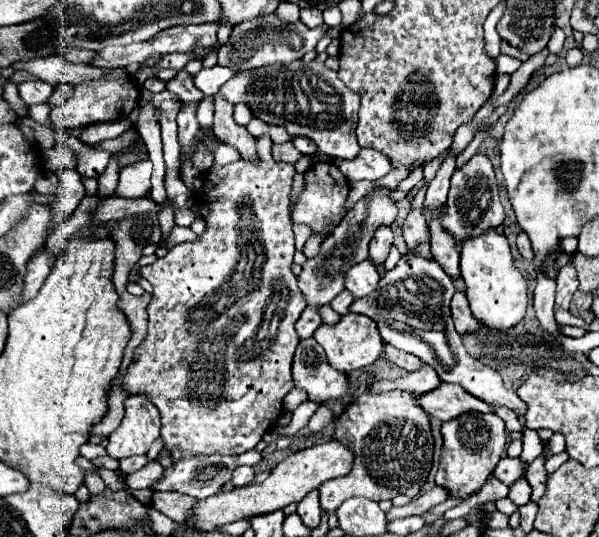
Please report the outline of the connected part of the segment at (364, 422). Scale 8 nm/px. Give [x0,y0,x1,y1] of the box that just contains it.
[319,391,433,513]

